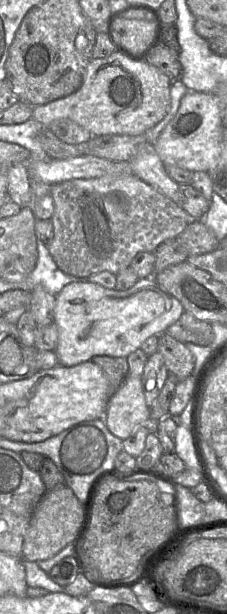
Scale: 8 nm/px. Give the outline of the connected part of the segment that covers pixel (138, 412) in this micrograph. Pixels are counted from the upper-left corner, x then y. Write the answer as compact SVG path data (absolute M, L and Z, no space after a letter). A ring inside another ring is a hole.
M128 373L108 402L106 425L113 435L124 440L141 424L152 424L142 376Z

